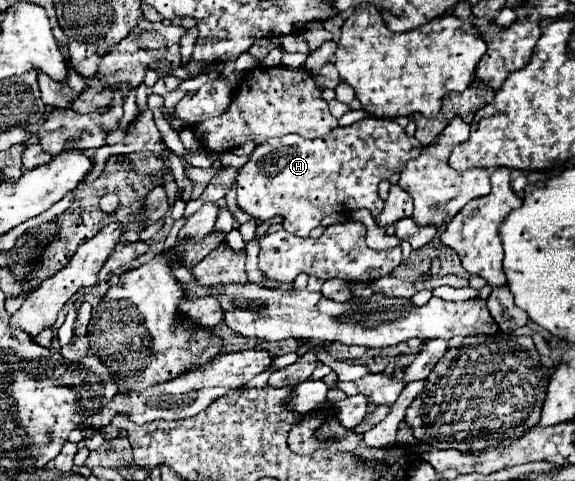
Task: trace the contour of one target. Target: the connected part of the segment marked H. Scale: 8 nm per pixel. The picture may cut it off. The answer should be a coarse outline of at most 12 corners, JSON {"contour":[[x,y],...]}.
{"contour":[[394,120],[254,148],[236,204],[308,236],[382,210],[378,184],[422,152]]}

